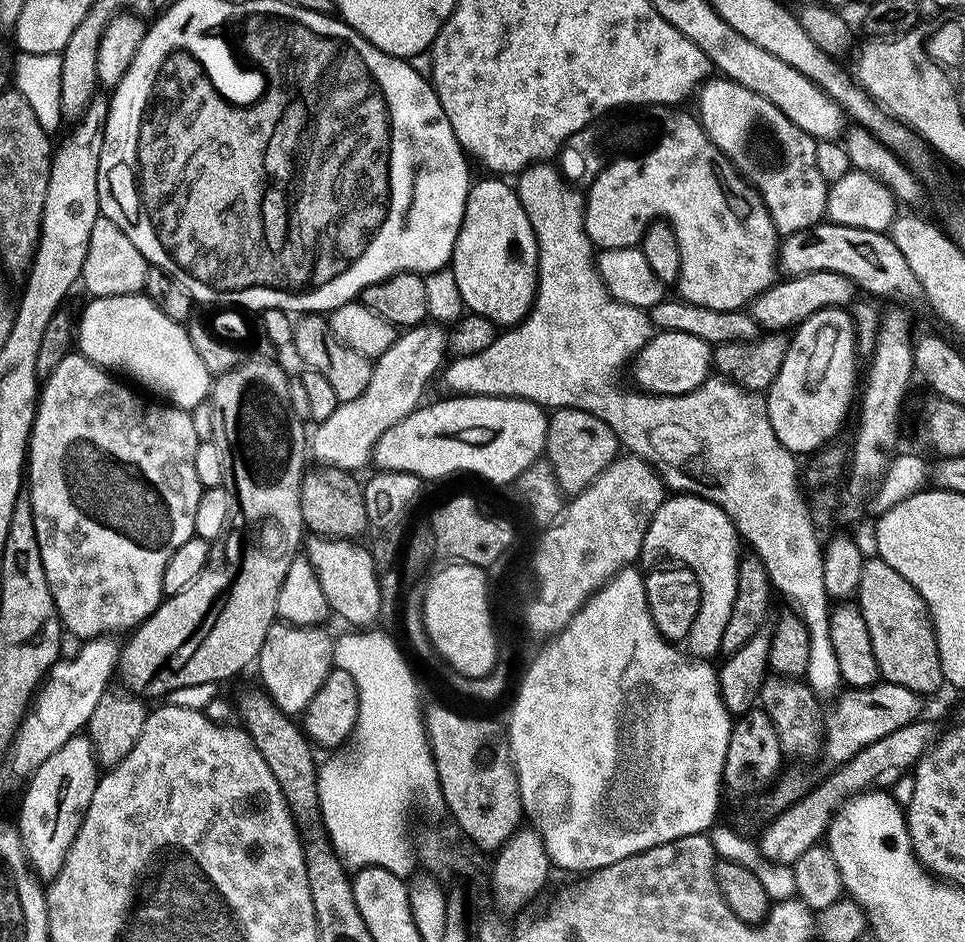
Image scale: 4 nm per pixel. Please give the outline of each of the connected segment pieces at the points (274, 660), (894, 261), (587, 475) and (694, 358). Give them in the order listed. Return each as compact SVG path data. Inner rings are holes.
M277 622L270 626L270 630L266 630L266 642L262 642L262 650L256 657L255 667L260 668L260 680L264 683L263 691L266 693L267 699L271 703L277 704L287 716L295 717L297 714L303 713L314 698L314 694L318 694L322 682L326 682L326 678L332 672L334 636L326 629L327 627L324 626L303 628L297 624Z
M829 220L822 224L804 226L789 233L780 245L778 257L781 269L787 275L802 273L830 272L842 274L852 280L857 289L866 291L874 298L894 298L896 302L921 301L924 295L921 282L915 277L914 270L903 257L898 246L894 245L891 235L878 231L862 230L861 227L848 227Z
M557 408L549 415L546 460L552 465L561 493L575 494L586 490L586 486L593 484L617 459L616 448L618 441L614 430L610 430L602 418L594 418L594 414L586 410Z
M657 331L630 364L635 387L653 396L684 396L705 383L713 369L713 345L685 331Z

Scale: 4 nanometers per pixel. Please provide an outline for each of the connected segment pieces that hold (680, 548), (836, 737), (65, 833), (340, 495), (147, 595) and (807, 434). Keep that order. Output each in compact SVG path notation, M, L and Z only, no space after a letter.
M676 494L665 499L664 505L656 511L646 530L645 553L669 552L670 555L677 556L680 559L677 561L691 568L700 583L701 605L686 639L687 651L697 658L712 658L712 655L720 652L722 634L726 630L726 622L730 622L730 610L734 610L734 598L738 594L738 566L742 559L740 544L742 546L742 537L732 524L732 519L714 502L691 494Z
M877 682L870 688L844 691L839 693L840 701L833 706L832 716L830 712L824 722L822 752L833 760L833 765L846 763L851 756L870 746L870 742L878 742L878 738L886 738L886 734L894 734L894 730L921 719L921 697L906 690L906 686Z
M81 734L70 738L66 746L61 746L59 750L54 750L42 766L33 772L26 780L28 789L24 792L24 797L20 800L20 824L18 831L20 841L24 847L24 853L28 859L28 865L36 873L41 881L50 882L62 870L62 862L66 862L66 854L82 826L82 818L90 806L90 798L94 798L94 790L98 779L98 765L96 755L92 749L92 742L87 735Z
M316 466L313 472L312 469L305 471L304 481L300 483L300 501L304 527L311 535L356 542L364 531L369 531L364 486L352 476L355 475L351 471L327 466Z
M79 351L69 352L43 381L36 406L36 421L32 427L32 436L28 439L26 495L30 498L34 514L34 534L38 534L38 550L42 550L42 570L46 570L46 582L50 582L50 594L54 594L54 606L58 606L60 623L71 635L73 632L79 638L95 638L124 631L127 633L143 623L165 599L162 578L166 562L174 558L174 550L178 550L182 542L196 535L194 513L198 510L198 498L202 489L198 470L194 470L194 454L200 440L194 432L192 413L183 408L175 408L167 402L151 404L139 396L141 393L135 387L132 389L127 386L132 387L113 375L109 369L80 355Z
M820 308L791 333L786 362L766 390L770 426L788 452L811 454L835 441L858 396L856 360L856 329L844 308Z

